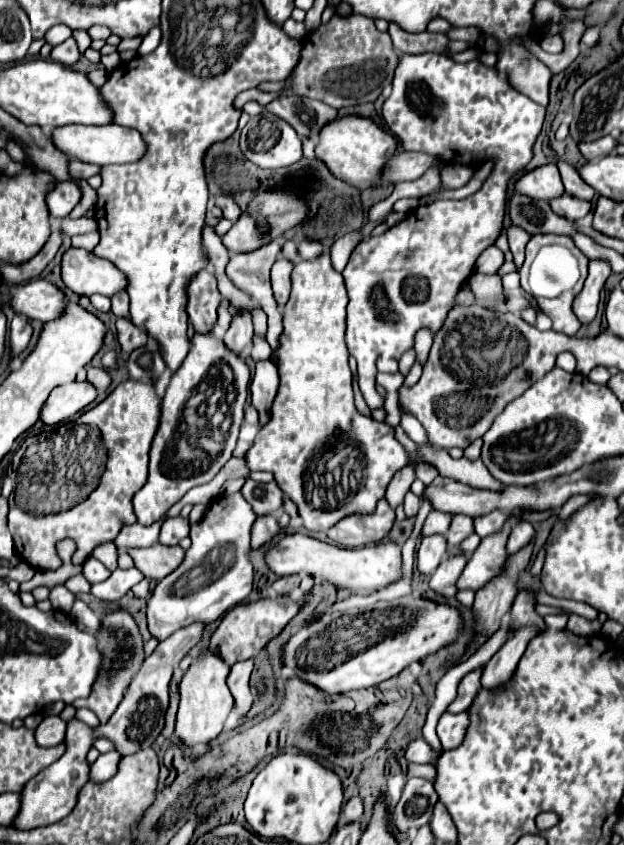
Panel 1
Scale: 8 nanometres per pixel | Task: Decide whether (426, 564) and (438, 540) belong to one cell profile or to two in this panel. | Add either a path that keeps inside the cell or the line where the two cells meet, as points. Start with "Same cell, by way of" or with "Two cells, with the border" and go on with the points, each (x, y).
Same cell, by way of (438, 554)

